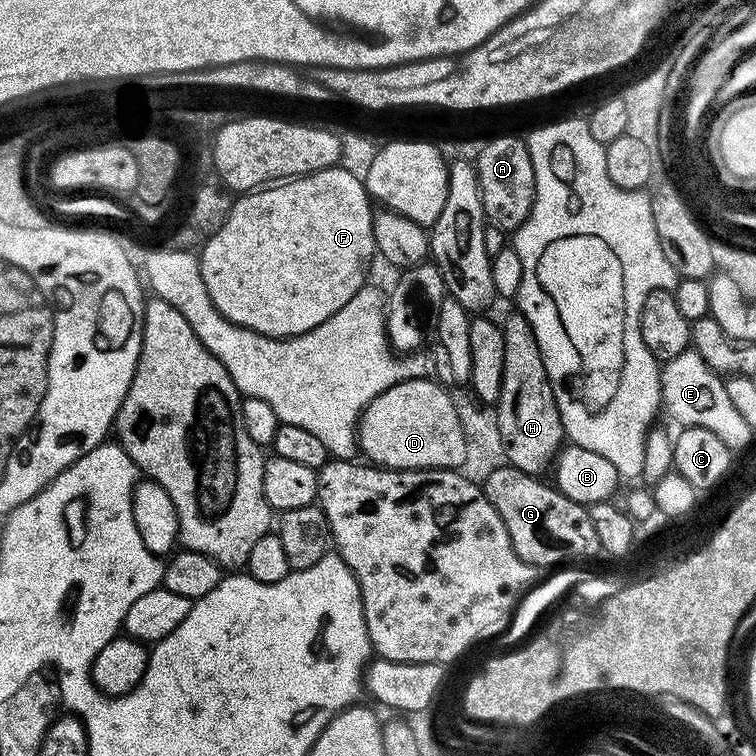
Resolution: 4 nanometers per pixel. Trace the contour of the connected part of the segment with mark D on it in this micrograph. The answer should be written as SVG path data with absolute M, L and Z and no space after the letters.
M432 378L423 380L403 380L394 386L390 386L386 390L382 390L382 394L378 394L378 398L374 398L364 408L363 414L360 415L358 425L358 448L362 453L363 459L371 462L384 469L455 469L460 470L463 466L463 458L466 457L466 435L463 434L462 425L458 420L458 413L451 402L450 391L445 385L437 382Z

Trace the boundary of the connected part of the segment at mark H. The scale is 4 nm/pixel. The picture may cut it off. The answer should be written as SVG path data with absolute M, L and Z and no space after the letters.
M515 311L502 320L506 338L506 366L502 368L502 394L494 409L508 463L526 474L539 477L544 474L540 472L553 467L565 443L564 423L560 417L560 401L546 374L533 321L529 317L527 320L523 311Z

